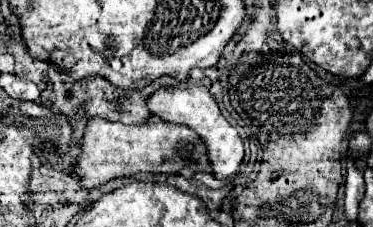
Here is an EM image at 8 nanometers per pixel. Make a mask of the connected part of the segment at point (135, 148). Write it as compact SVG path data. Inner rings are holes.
M89 119L81 137L77 167L71 171L71 175L81 179L83 189L95 189L117 177L131 177L139 173L177 173L181 167L193 165L201 155L205 155L205 143L185 125L165 121L123 125L105 119Z

